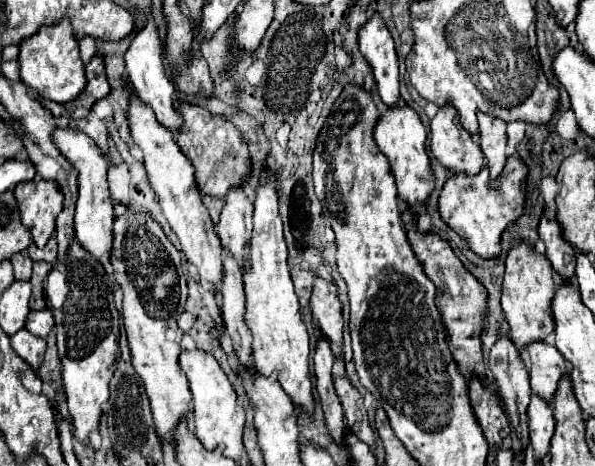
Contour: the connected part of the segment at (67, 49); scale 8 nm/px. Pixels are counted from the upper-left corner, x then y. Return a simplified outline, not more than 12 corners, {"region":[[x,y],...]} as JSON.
{"region":[[71,23],[19,45],[21,81],[49,101],[85,87]]}

